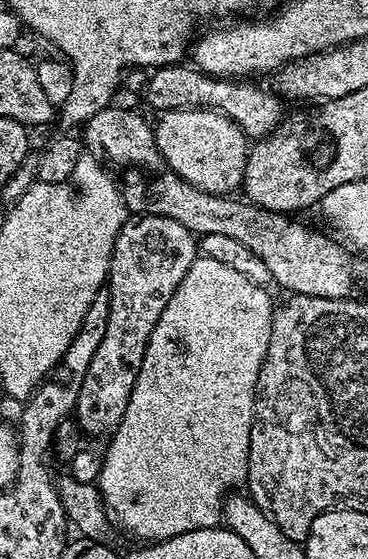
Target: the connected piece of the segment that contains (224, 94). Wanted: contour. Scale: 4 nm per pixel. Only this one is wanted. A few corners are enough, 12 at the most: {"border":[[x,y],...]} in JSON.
{"border":[[158,67],[142,92],[156,113],[210,107],[252,141],[285,118],[275,90]]}

